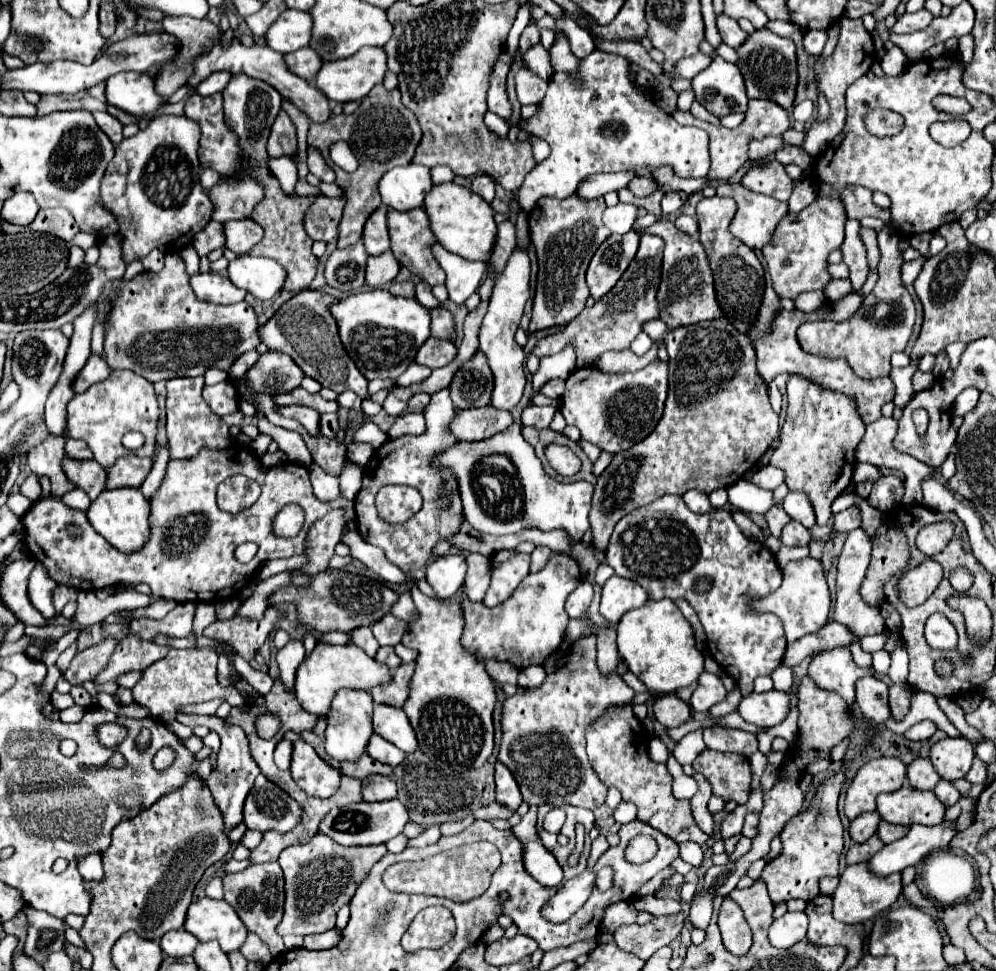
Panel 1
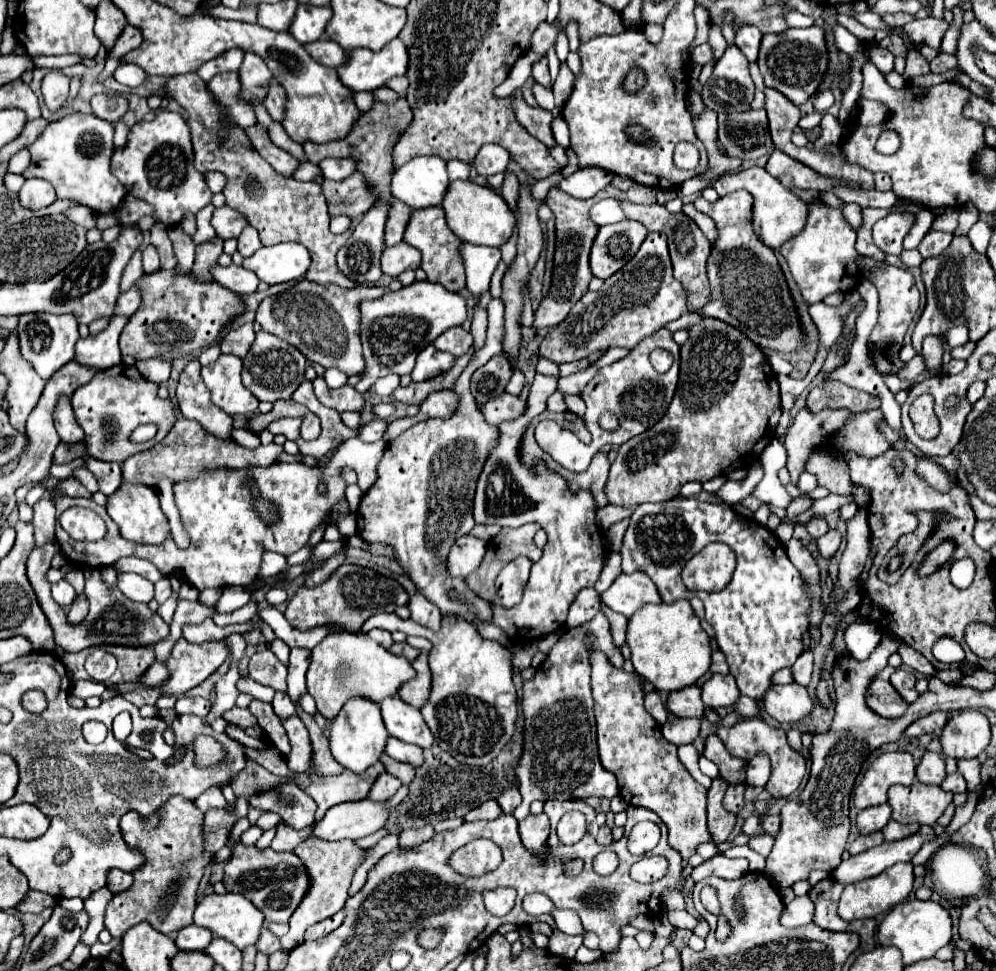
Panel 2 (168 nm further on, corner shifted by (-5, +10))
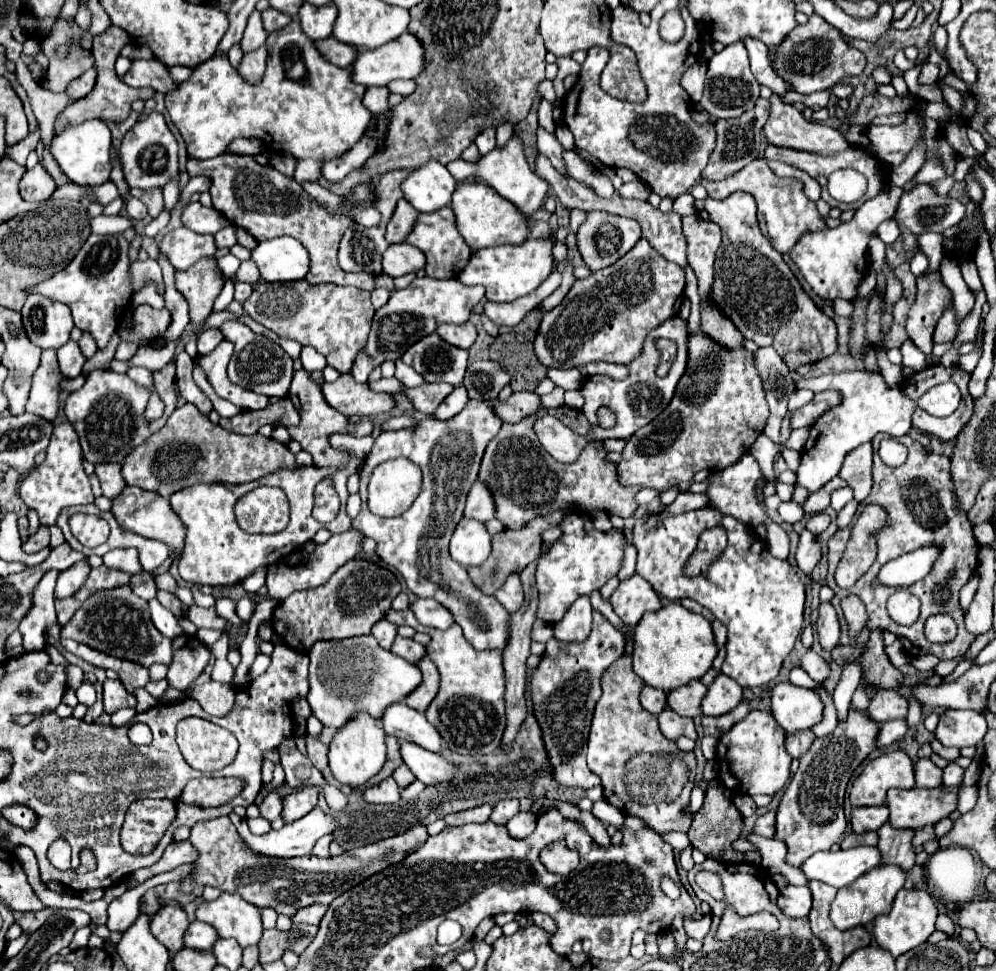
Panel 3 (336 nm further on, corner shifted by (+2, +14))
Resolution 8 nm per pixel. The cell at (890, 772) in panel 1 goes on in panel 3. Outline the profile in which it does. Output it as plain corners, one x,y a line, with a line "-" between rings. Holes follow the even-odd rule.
889,751
873,759
861,775
853,781
849,799
853,807
863,805
881,805
885,803
887,789
911,789
915,787
913,779
913,761
903,751

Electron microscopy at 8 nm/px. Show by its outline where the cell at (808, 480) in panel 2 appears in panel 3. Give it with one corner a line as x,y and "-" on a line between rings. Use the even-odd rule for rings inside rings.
845,371
837,375
821,375
821,377
799,381
797,389
803,389
803,387
815,393
825,391
825,389
837,389
843,395
843,403
837,409
817,419
805,443
801,465
797,469
797,483
803,485
809,493
817,491
829,479
833,479
841,471
841,465
847,453
859,447
861,443
871,441
877,433
887,433
891,437
903,437
911,429
911,415
917,405
903,395
901,387
887,387
879,373

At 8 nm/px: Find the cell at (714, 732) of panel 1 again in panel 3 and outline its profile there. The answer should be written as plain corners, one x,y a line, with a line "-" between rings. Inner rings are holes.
751,711
743,721
733,725
717,743
719,781
735,793
765,793
775,795
781,791
791,777
791,755
783,747
785,731
777,725
771,713

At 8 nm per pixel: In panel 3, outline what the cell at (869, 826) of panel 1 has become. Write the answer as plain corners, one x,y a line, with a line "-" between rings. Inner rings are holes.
885,805
879,807
855,807
851,813
851,825
855,833
877,831
889,817
889,809

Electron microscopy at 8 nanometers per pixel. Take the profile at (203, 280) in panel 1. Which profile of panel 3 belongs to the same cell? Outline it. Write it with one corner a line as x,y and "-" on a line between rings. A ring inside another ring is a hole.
243,261
241,267
239,267
239,271
235,273
235,279
251,283
251,285
257,283
259,281
259,269
257,269
257,265
253,261

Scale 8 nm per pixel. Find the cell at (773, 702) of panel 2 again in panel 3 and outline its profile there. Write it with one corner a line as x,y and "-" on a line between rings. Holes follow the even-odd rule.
783,681
771,689
771,713
787,733
795,733
821,721
823,703
813,689

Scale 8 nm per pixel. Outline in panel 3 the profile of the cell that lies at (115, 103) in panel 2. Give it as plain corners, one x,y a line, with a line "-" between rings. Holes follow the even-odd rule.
91,67
89,71
85,71
81,77
73,79
67,87
69,95
73,101
79,101
81,97
87,97
91,91
93,91
93,85
95,85
95,67

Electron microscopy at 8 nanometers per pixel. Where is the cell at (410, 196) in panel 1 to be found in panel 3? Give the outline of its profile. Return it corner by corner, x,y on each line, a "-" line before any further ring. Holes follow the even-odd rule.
429,159
425,165
409,173
409,177
401,183
401,191
419,213
433,213
449,205
455,185
457,181
451,173
447,173
445,165

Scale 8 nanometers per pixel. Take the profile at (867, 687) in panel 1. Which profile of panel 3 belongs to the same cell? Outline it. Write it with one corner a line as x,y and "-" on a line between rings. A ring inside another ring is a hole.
881,689
877,697
871,697
869,715
879,723
885,723
889,719
905,719
907,699
901,697
901,693
897,693
895,689

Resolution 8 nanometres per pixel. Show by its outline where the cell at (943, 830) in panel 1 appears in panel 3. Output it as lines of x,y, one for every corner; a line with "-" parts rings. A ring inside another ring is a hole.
855,847
849,851
819,851
801,869
809,879
841,889
879,863
881,851
877,847

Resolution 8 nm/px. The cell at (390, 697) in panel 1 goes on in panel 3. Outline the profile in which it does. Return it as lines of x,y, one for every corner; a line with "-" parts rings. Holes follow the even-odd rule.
427,655
417,663
417,667
423,673
423,681
413,693
409,693
409,697
405,697
405,703
423,713
429,707
429,703
433,701
433,697
435,697
435,693
439,689
439,671
437,671
435,663

